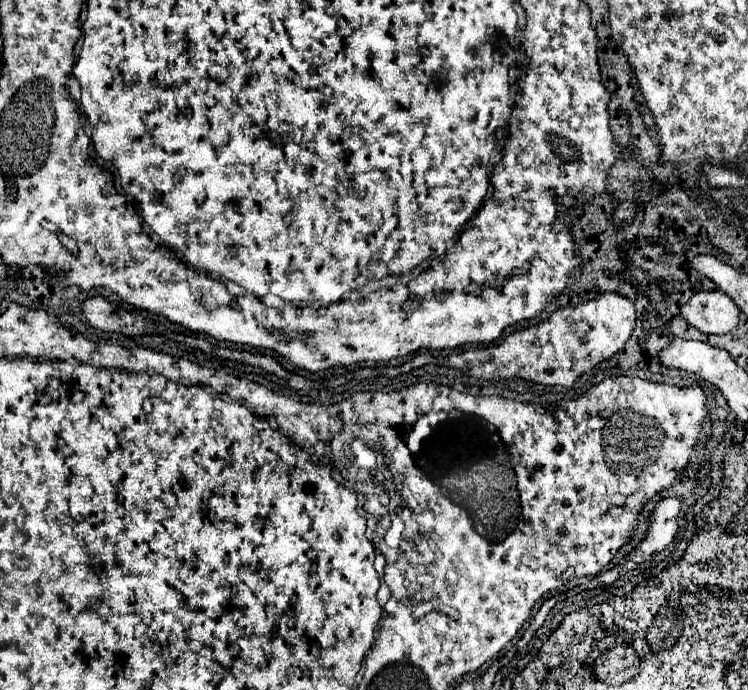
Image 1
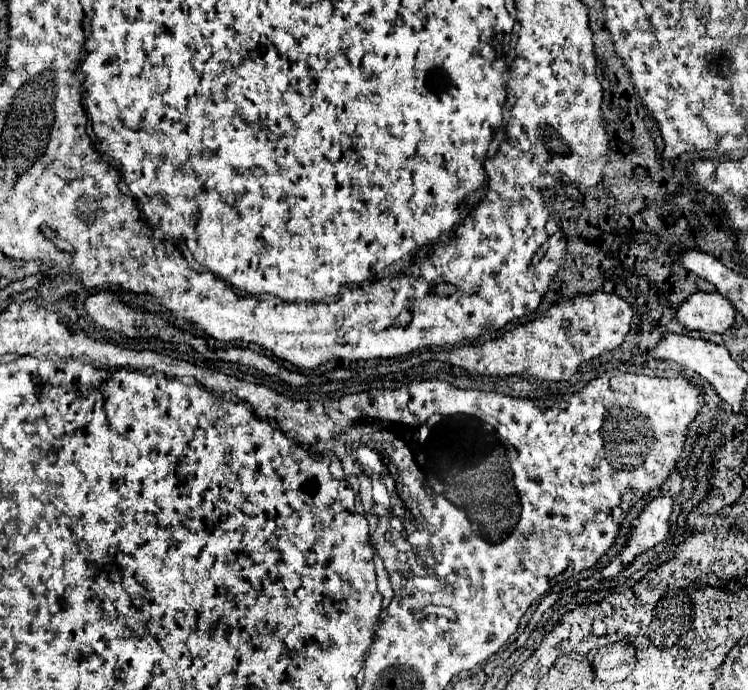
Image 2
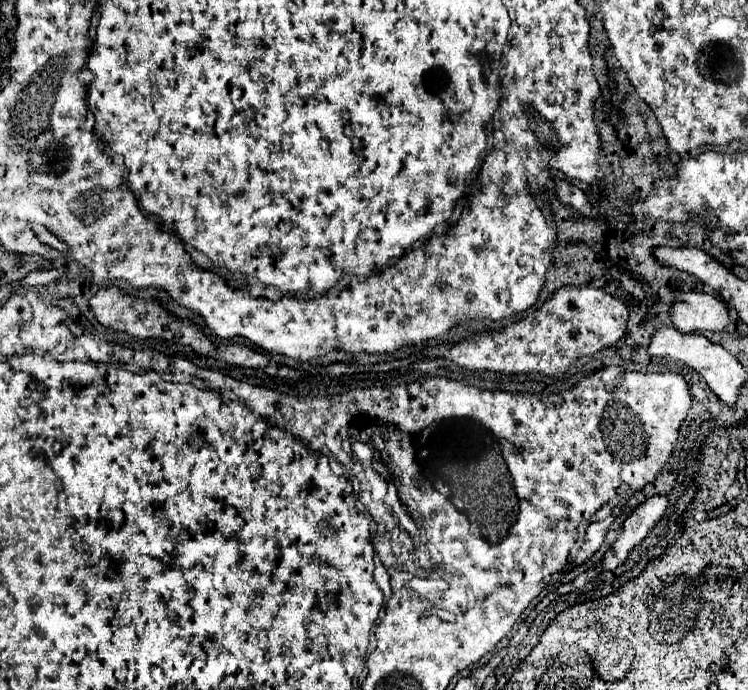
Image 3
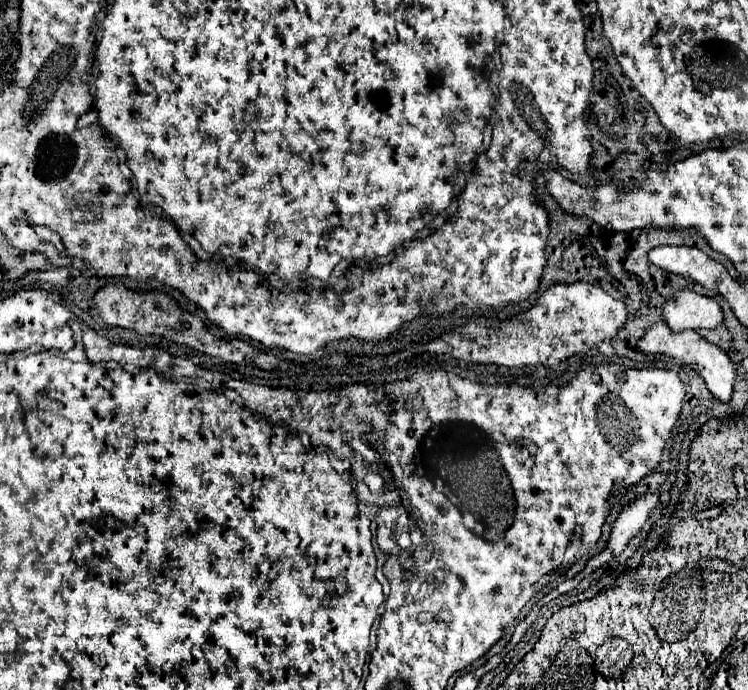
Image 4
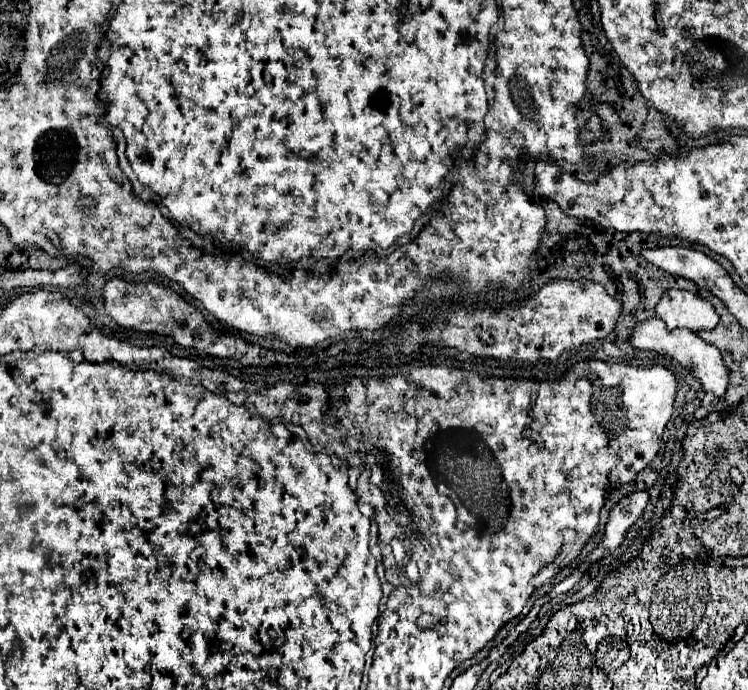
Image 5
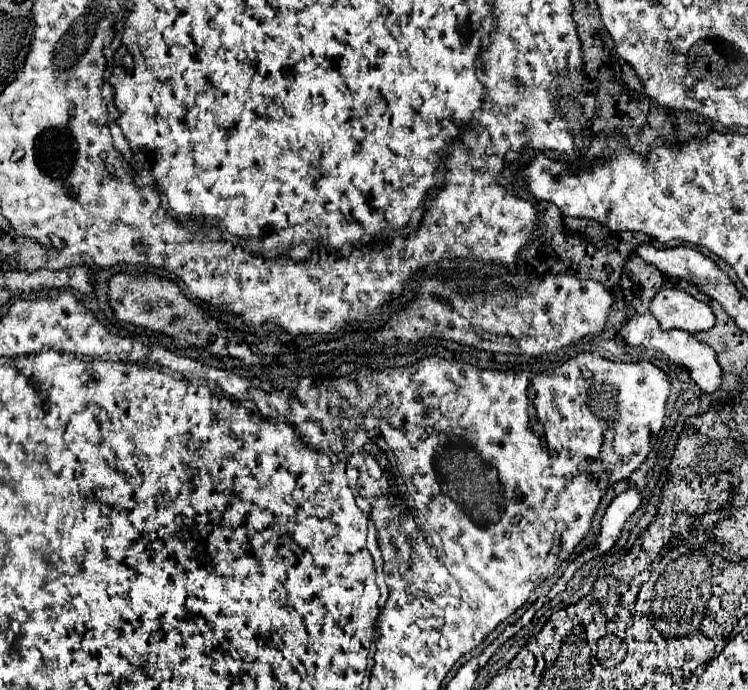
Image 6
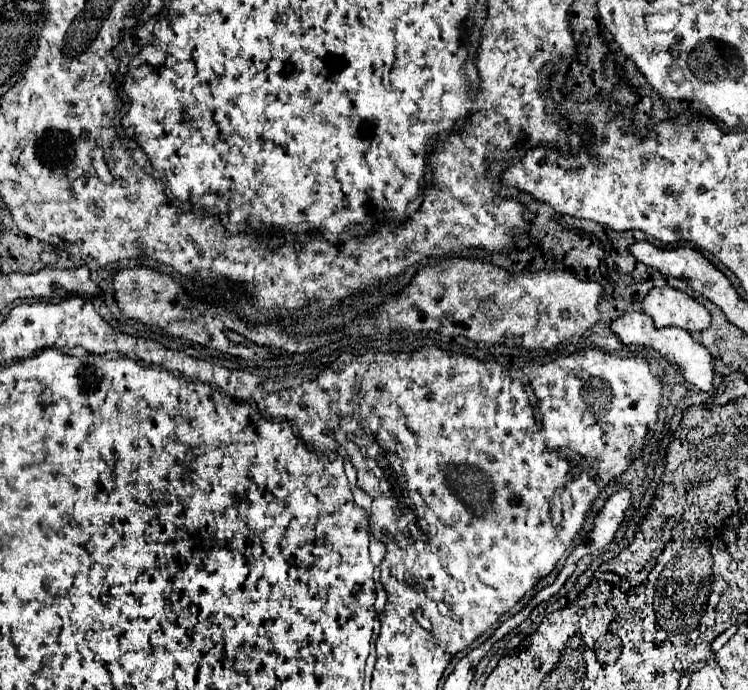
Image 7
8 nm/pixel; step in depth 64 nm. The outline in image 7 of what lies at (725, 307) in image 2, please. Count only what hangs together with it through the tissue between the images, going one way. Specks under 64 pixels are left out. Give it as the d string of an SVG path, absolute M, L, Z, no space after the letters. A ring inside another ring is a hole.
M652 288L642 304L658 328L678 326L688 332L700 332L710 326L710 312L676 288Z

